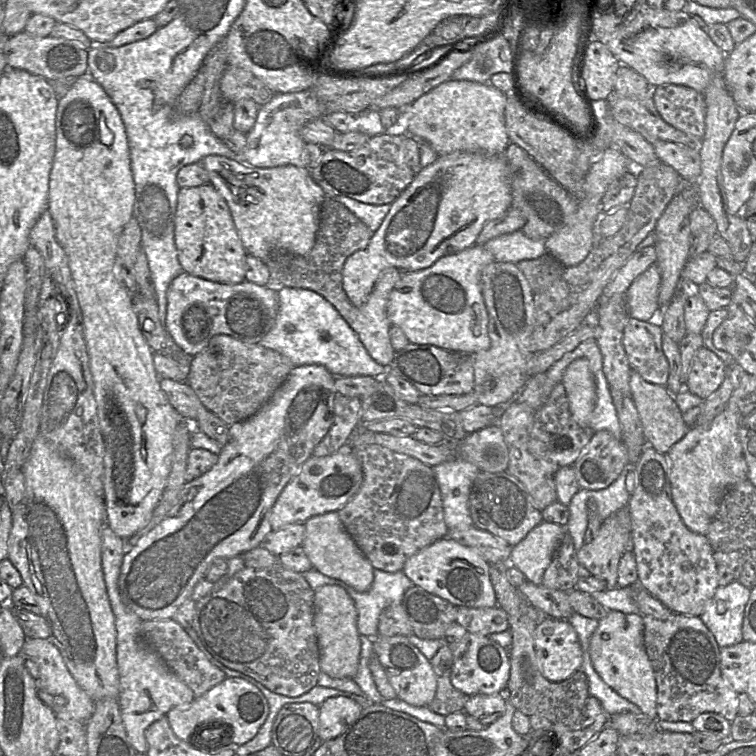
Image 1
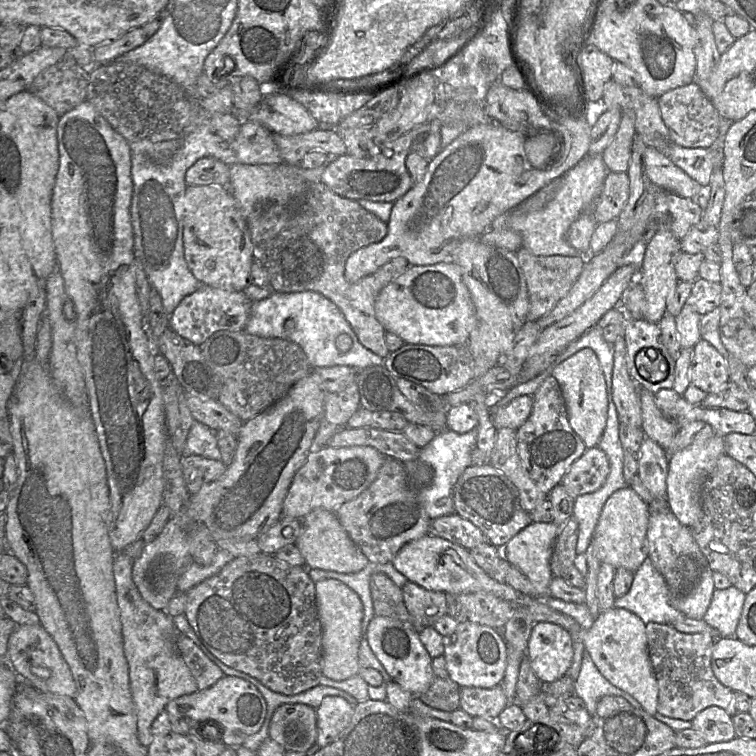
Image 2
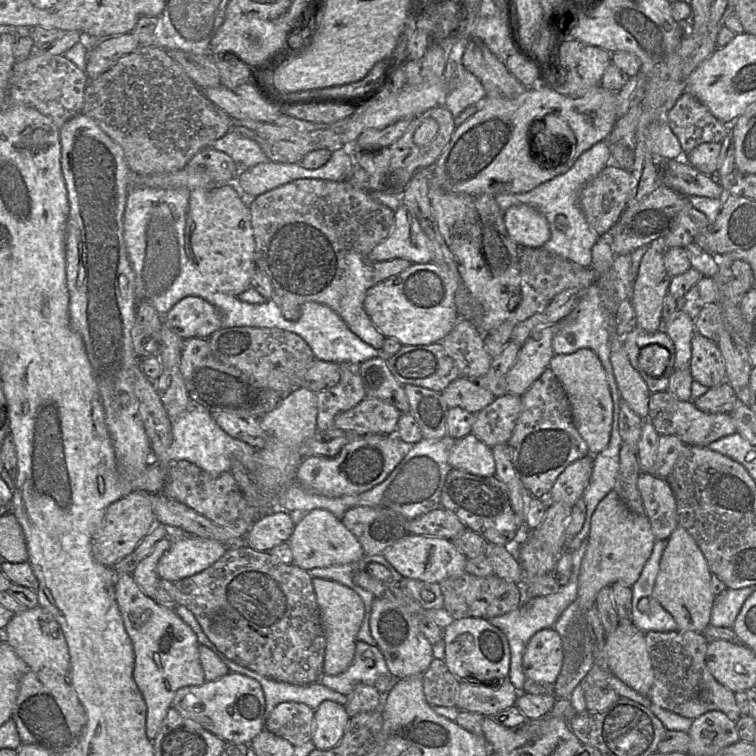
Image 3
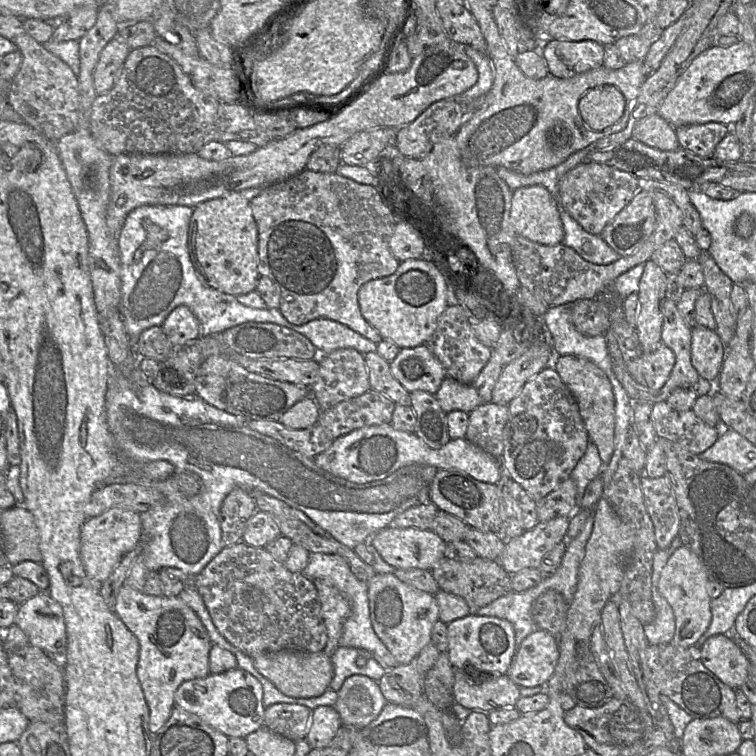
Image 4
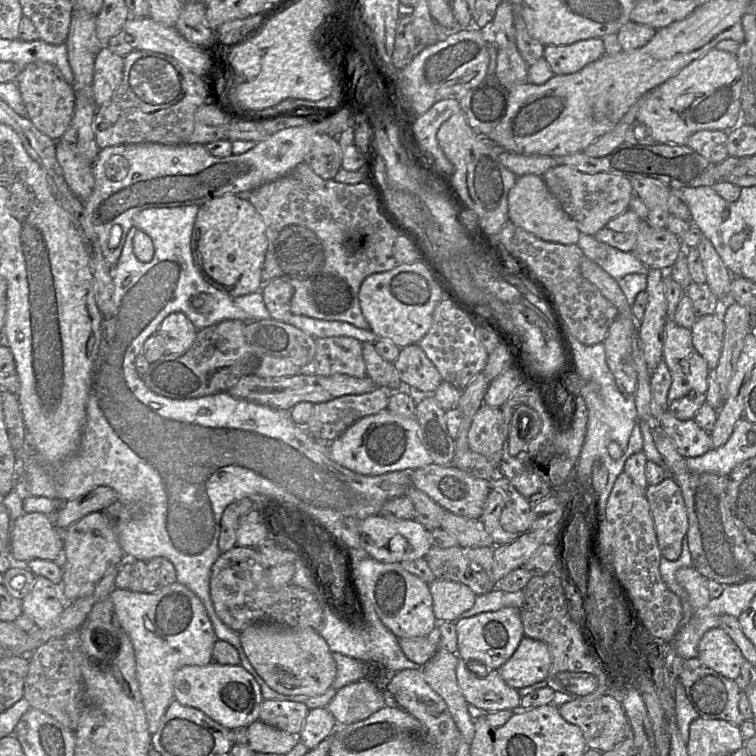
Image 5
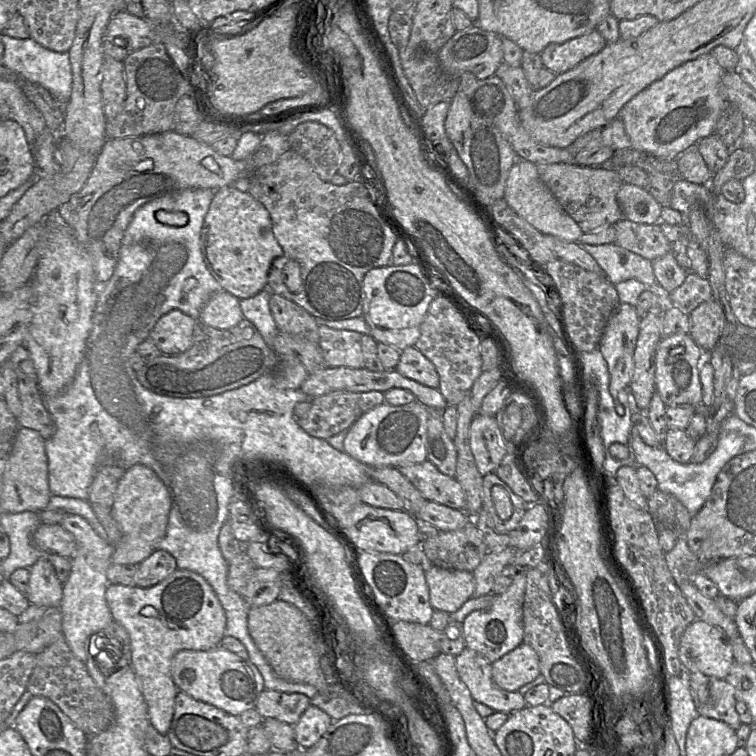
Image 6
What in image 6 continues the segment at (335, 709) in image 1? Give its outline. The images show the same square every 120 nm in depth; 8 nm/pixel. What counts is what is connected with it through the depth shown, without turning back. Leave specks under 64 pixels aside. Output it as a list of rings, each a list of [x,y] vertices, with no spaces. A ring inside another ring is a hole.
[[[310,705],[293,727],[298,747],[311,748],[323,736],[332,722],[333,719],[327,713]]]

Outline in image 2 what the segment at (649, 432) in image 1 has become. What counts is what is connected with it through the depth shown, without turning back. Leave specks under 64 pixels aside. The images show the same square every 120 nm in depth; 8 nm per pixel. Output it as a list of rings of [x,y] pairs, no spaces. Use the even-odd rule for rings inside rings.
[[[640,387],[638,392],[641,405],[642,430],[645,437],[654,440],[666,450],[679,428],[665,418],[657,408],[653,393],[642,387]]]

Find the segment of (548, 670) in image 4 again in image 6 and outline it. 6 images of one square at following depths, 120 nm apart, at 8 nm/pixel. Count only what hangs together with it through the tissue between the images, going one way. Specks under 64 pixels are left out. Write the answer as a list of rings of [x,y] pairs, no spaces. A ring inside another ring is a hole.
[[[522,643],[492,663],[493,681],[502,689],[516,692],[540,675],[539,657],[527,644]]]

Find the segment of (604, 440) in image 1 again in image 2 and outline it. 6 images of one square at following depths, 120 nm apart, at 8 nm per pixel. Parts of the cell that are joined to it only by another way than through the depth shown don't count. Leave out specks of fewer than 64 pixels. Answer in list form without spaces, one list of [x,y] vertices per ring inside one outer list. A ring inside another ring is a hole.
[[[598,447],[587,448],[563,476],[561,483],[574,499],[600,489],[610,472],[606,454]]]

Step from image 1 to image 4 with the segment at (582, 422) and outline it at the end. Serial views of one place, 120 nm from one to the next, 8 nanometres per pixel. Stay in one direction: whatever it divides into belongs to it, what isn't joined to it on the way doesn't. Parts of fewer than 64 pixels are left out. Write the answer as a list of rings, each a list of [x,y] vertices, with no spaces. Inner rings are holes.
[[[576,355],[555,357],[552,366],[577,401],[589,441],[597,446],[600,459],[607,464],[614,451],[615,427],[615,399],[607,375],[589,359]]]

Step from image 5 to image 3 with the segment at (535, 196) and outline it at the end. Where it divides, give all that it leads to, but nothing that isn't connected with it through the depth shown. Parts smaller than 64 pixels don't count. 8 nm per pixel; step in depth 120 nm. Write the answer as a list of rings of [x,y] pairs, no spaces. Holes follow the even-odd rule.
[[[512,206],[504,212],[503,219],[509,236],[519,247],[540,248],[550,238],[546,217],[531,206]]]

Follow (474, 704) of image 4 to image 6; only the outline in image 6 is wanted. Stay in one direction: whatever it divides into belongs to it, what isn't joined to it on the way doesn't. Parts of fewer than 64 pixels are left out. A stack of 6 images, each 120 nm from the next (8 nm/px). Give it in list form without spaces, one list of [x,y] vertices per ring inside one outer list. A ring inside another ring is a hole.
[[[466,647],[456,656],[456,668],[474,701],[504,713],[513,713],[527,706],[519,691],[506,691],[493,681],[492,663],[482,654]]]

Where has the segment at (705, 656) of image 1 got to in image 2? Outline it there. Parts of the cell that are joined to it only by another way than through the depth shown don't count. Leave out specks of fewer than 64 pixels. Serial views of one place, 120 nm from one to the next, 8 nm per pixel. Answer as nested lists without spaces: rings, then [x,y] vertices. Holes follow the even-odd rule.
[[[649,622],[646,624],[646,637],[651,665],[658,683],[657,711],[669,718],[692,721],[695,716],[710,706],[724,709],[731,717],[738,713],[736,708],[735,693],[724,686],[714,675],[711,659],[715,638],[705,633],[682,633],[672,625]]]

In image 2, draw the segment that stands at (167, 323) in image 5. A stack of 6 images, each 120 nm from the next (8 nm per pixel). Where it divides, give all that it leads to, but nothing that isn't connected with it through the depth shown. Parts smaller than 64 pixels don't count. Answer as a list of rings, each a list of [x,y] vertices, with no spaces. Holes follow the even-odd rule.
[[[203,285],[180,301],[168,318],[169,327],[179,336],[201,346],[215,332],[245,331],[252,302],[243,291],[227,291]]]

